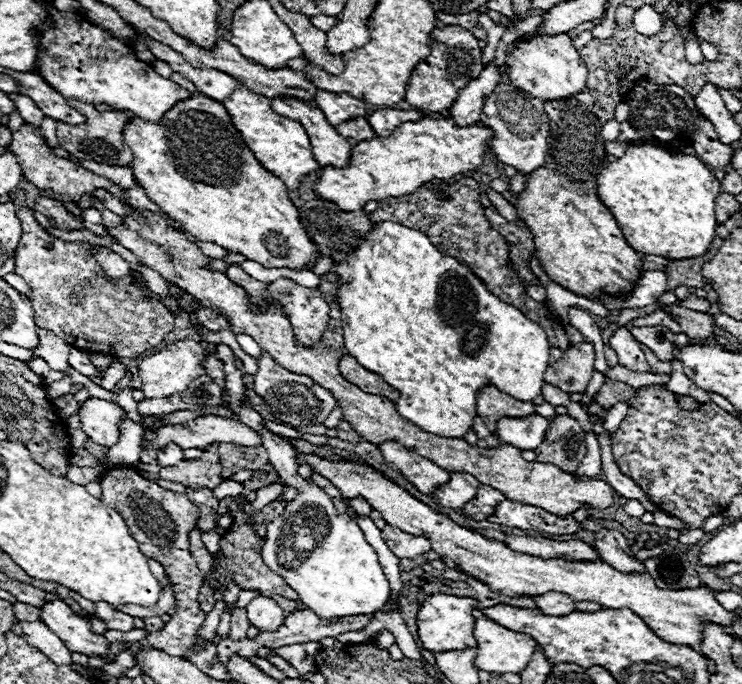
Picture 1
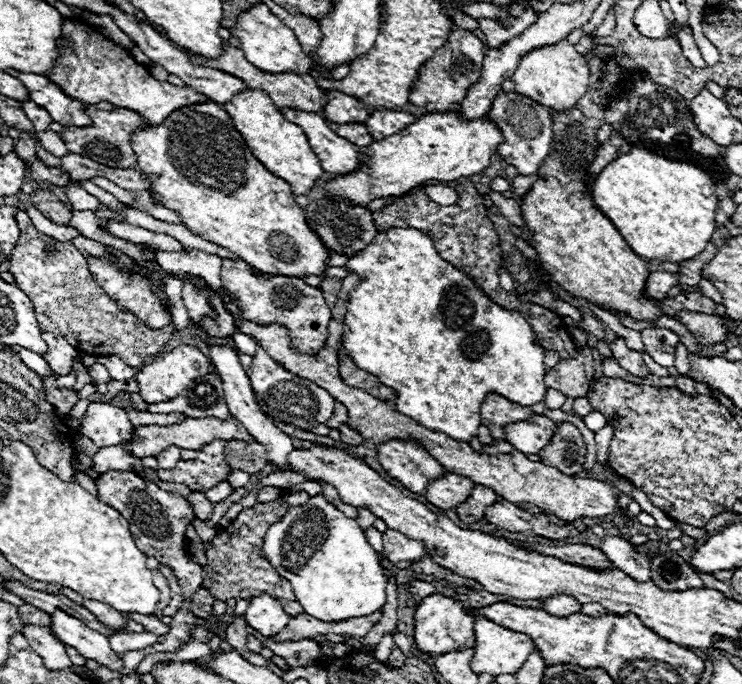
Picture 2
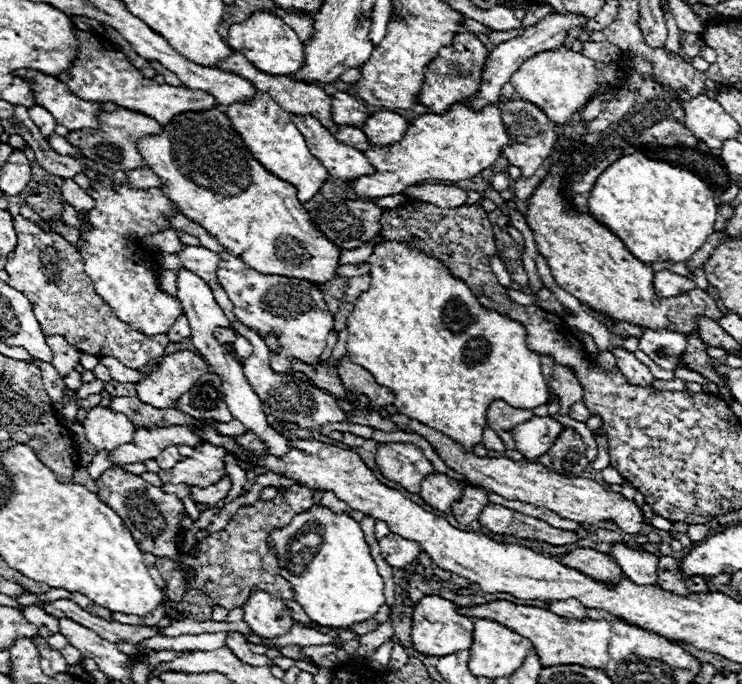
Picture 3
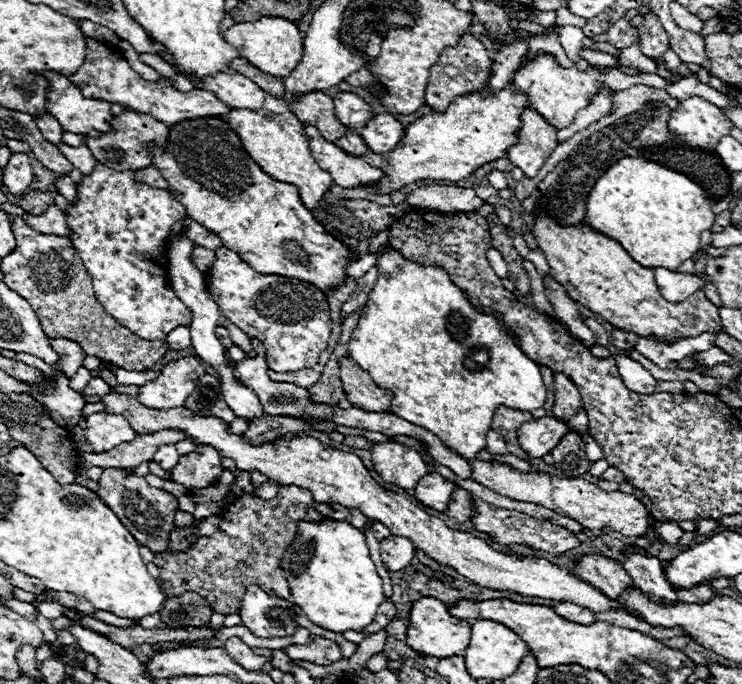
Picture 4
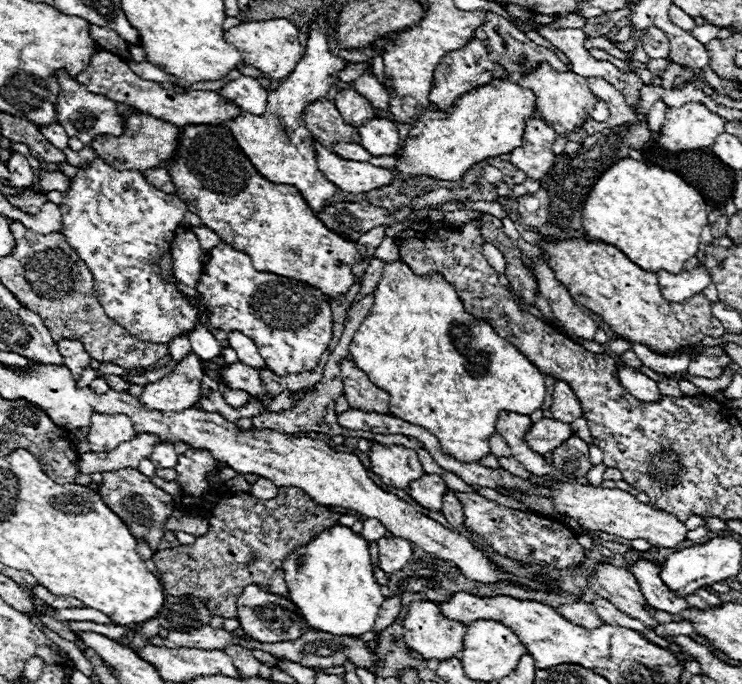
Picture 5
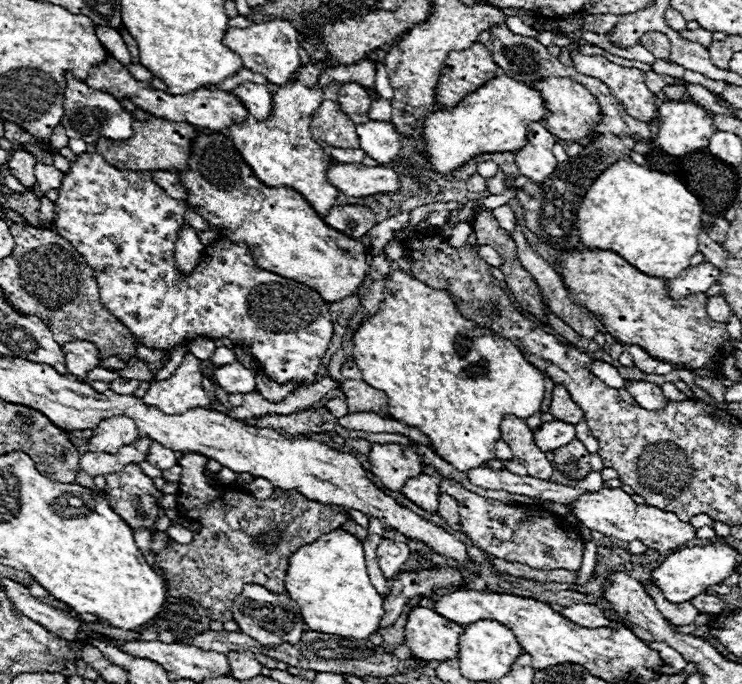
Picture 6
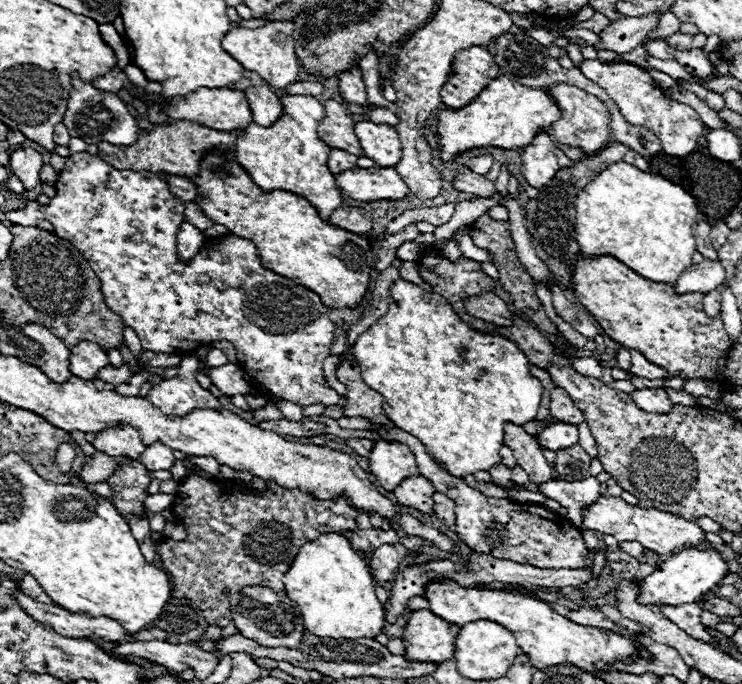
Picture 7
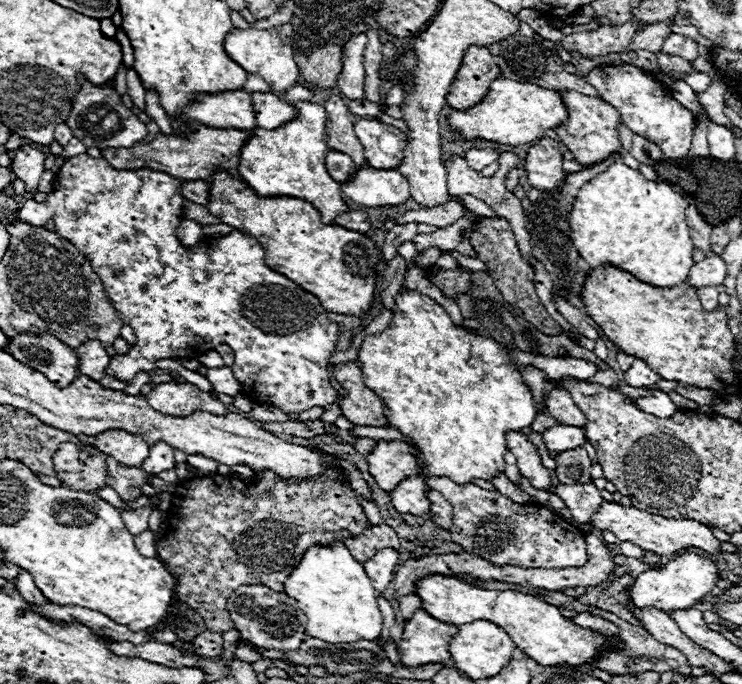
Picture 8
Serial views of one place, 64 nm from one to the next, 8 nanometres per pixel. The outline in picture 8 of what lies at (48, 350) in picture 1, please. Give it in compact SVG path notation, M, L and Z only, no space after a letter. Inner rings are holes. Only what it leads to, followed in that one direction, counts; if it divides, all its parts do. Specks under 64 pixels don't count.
M88 340L82 346L76 348L76 354L80 356L78 372L86 374L94 380L102 380L106 376L106 366L110 364L110 356L106 354L104 346L98 340Z

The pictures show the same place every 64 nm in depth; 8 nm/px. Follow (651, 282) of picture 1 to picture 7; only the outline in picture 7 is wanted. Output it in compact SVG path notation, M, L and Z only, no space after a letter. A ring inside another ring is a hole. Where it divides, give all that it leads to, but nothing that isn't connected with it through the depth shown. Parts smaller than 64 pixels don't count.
M702 260L700 264L692 264L690 270L682 272L682 278L676 282L676 292L710 292L724 284L726 270L720 260Z

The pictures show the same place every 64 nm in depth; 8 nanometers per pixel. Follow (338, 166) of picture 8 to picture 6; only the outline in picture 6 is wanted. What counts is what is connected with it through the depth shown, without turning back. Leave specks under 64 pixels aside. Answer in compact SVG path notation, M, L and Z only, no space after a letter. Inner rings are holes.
M326 146L326 152L330 154L330 158L334 162L346 162L346 164L354 164L354 162L362 162L362 158L366 156L364 150L350 150L350 148L334 148L334 146Z

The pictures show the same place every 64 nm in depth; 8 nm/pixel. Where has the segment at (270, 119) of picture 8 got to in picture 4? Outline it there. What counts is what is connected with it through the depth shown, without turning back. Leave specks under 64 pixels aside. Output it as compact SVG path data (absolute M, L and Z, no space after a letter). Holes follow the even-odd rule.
M216 74L216 76L208 76L204 80L194 80L192 82L202 82L206 90L214 92L226 106L232 108L248 108L248 110L260 110L266 92L256 86L254 82L250 82L250 78L242 76L242 74Z

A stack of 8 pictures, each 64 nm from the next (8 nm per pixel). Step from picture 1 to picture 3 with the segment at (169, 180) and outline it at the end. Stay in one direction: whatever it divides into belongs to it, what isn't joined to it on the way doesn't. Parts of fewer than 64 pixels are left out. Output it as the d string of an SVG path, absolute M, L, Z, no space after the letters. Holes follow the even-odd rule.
M206 110L180 114L162 126L162 134L142 138L138 142L138 150L146 160L146 168L152 168L164 180L162 190L174 204L178 204L180 212L208 230L208 234L212 234L228 252L242 258L242 262L246 262L252 270L258 270L260 274L306 278L318 286L338 276L336 268L340 266L338 258L342 250L314 228L308 210L296 198L296 188L272 176L258 160L252 158L224 112Z

